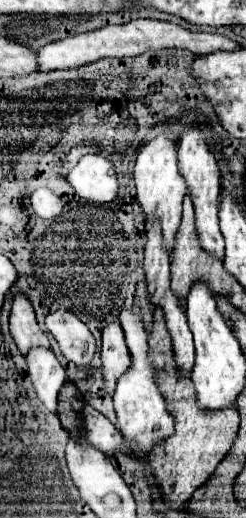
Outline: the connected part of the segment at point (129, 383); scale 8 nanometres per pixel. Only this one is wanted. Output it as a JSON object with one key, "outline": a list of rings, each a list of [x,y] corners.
{"outline":[[[132,298],[132,304],[128,306],[126,302],[120,308],[118,320],[122,324],[124,336],[126,336],[126,346],[132,356],[130,368],[118,378],[116,390],[114,390],[114,410],[118,416],[118,428],[126,436],[128,442],[136,442],[136,456],[144,456],[152,450],[156,442],[162,438],[170,436],[174,432],[174,416],[168,412],[166,398],[162,396],[158,382],[156,382],[156,368],[150,364],[150,328],[142,320],[142,308],[138,298]]]}

